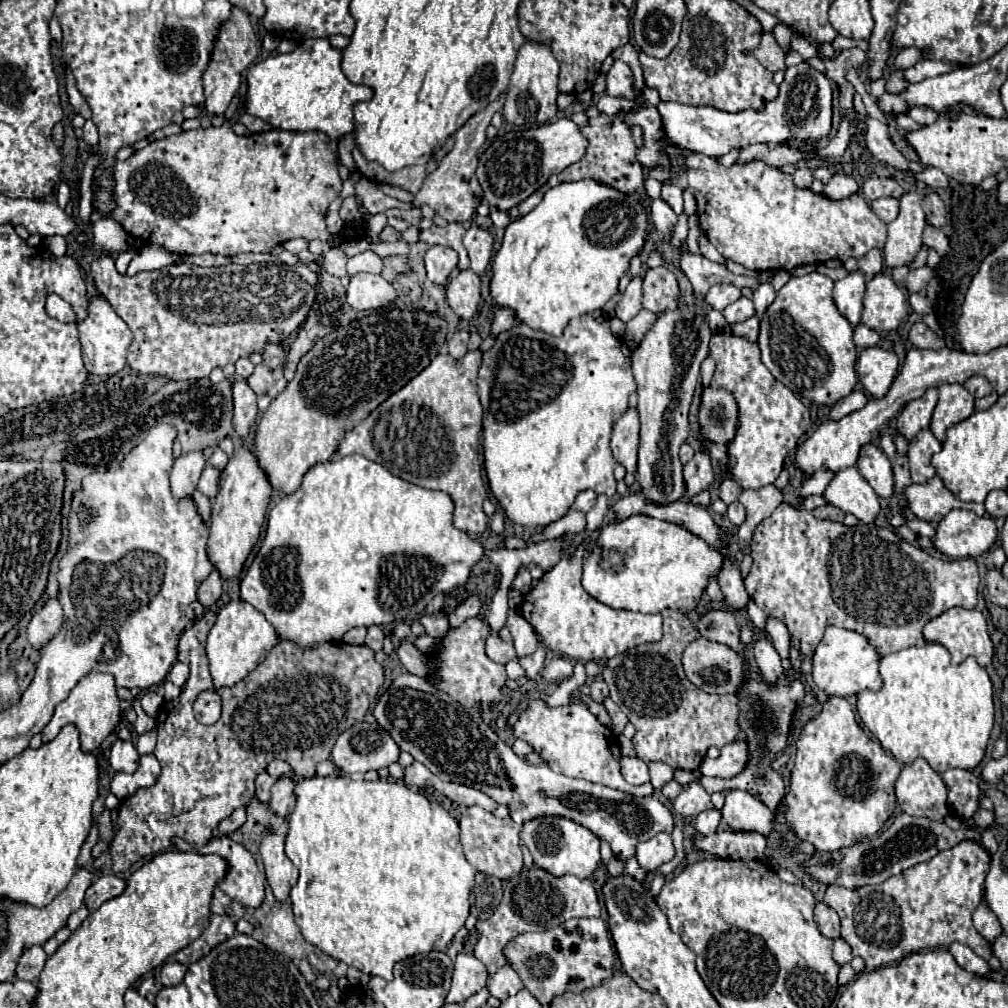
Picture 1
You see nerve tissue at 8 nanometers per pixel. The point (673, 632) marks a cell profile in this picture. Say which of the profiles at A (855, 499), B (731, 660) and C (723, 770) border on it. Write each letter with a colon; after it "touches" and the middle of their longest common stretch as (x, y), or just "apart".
A: apart
B: touches (692, 682)
C: touches (730, 742)

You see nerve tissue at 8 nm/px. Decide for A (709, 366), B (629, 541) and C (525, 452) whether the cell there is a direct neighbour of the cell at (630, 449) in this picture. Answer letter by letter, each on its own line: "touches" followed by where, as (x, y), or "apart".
A: apart
B: apart
C: touches (612, 433)

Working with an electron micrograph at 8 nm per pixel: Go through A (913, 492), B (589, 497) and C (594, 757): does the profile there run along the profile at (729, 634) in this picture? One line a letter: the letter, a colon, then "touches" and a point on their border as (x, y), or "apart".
A: apart
B: apart
C: apart

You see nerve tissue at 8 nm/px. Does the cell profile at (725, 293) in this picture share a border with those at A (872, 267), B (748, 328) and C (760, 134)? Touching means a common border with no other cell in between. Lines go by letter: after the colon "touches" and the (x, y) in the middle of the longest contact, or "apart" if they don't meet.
A: apart
B: apart
C: apart

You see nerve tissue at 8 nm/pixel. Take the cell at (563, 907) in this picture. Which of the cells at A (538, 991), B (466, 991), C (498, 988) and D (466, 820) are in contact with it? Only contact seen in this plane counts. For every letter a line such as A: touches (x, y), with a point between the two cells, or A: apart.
A: touches (542, 930)
B: touches (482, 963)
C: touches (499, 968)
D: touches (514, 875)

